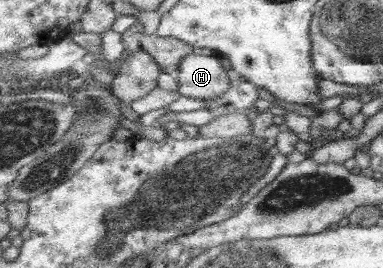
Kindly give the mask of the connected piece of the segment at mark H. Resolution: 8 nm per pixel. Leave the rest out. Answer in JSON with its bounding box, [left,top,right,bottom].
[176,51,229,101]

